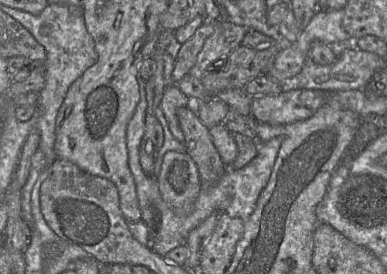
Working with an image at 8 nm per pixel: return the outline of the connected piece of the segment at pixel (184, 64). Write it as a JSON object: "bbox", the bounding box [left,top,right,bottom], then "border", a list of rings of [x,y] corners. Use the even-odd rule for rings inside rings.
{"bbox":[171,22,217,84],"border":[[[217,22],[200,26],[194,35],[181,44],[181,48],[175,58],[175,66],[171,76],[171,84],[178,83],[188,74],[195,65],[197,56],[201,51],[205,40],[213,33]]]}

